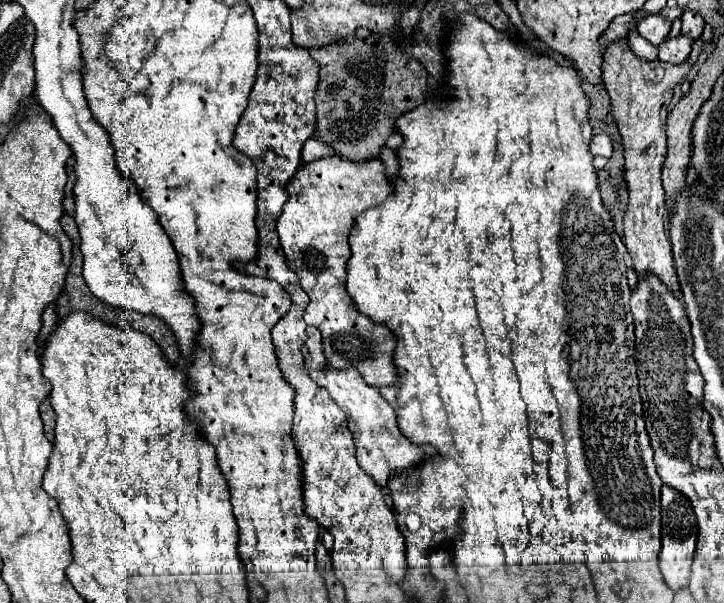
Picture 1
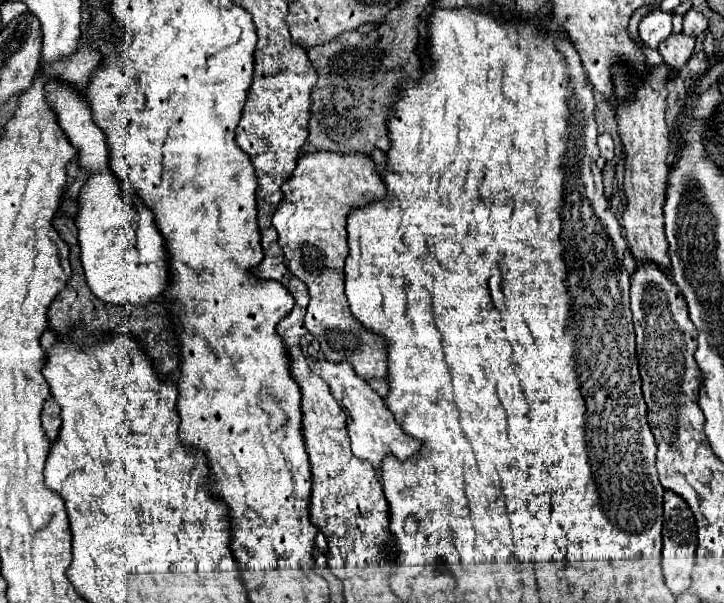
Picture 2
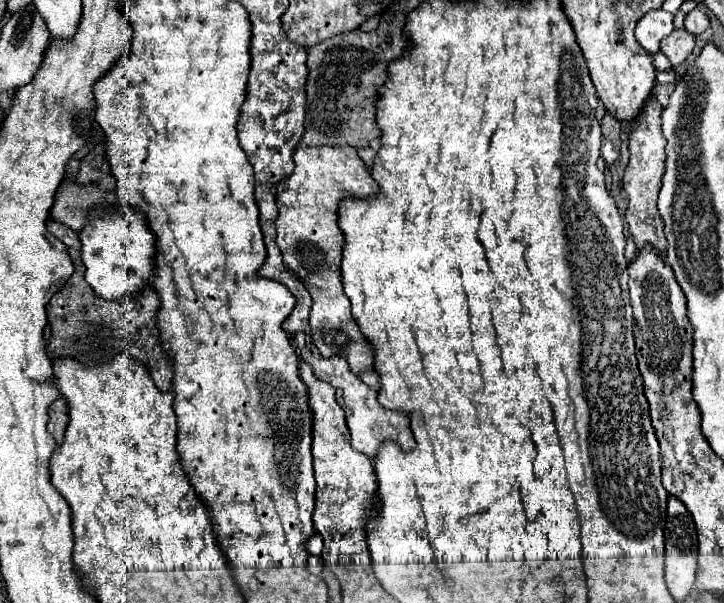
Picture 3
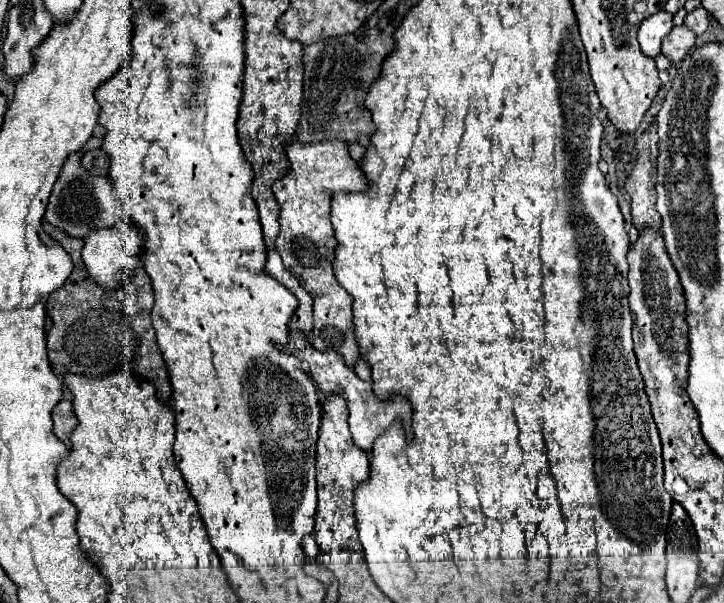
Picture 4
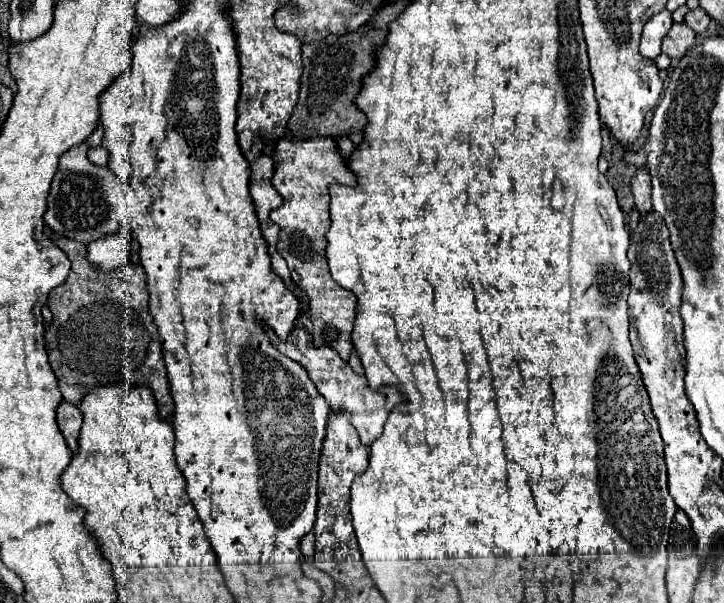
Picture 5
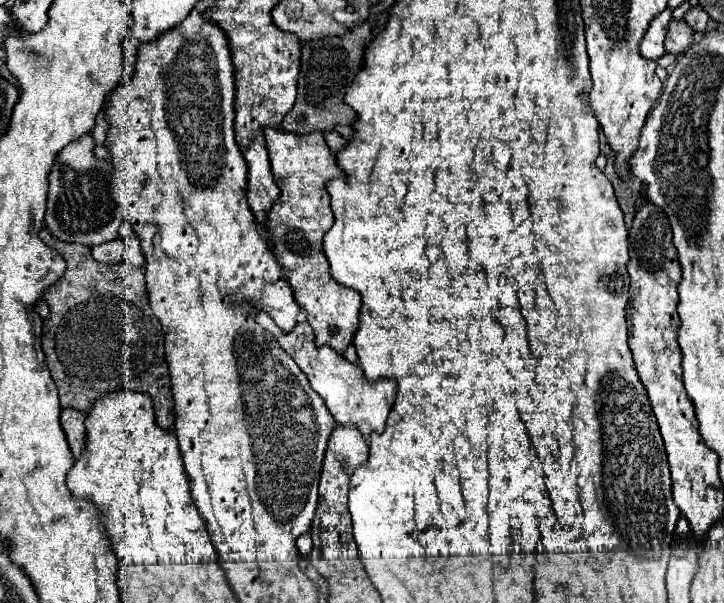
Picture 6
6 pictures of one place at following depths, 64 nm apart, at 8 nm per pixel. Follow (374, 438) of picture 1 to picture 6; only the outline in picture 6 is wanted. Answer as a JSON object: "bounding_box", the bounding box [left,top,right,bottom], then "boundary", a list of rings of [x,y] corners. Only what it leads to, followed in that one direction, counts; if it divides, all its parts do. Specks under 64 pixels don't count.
{"bounding_box":[256,310,396,438],"boundary":[[[258,310],[256,322],[268,330],[284,348],[286,354],[292,356],[292,360],[300,366],[300,370],[306,374],[310,386],[322,396],[326,406],[334,416],[338,416],[340,424],[354,424],[364,438],[370,436],[370,432],[384,432],[388,412],[392,410],[394,398],[396,398],[396,382],[390,378],[380,378],[374,382],[368,382],[362,368],[358,364],[348,362],[342,354],[334,352],[328,346],[316,346],[314,344],[314,332],[308,322],[298,322],[290,332],[282,332],[274,320]]]}

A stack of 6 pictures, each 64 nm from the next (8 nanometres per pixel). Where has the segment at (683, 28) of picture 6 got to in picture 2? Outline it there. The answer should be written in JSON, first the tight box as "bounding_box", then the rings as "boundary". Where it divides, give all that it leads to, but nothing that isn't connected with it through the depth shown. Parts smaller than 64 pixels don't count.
{"bounding_box":[658,34,694,68],"boundary":[[[670,34],[660,46],[658,52],[662,54],[664,62],[672,68],[682,68],[690,60],[694,52],[694,36],[686,34]]]}

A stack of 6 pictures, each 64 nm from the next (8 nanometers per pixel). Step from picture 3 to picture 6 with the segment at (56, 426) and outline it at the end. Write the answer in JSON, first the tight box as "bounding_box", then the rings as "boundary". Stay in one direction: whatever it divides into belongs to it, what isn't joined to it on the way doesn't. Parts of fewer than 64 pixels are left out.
{"bounding_box":[62,410,86,460],"boundary":[[[62,410],[62,428],[66,432],[66,438],[68,438],[68,444],[72,448],[72,454],[74,458],[78,460],[86,448],[86,428],[84,428],[84,420],[86,420],[86,414],[78,412],[78,410]]]}

